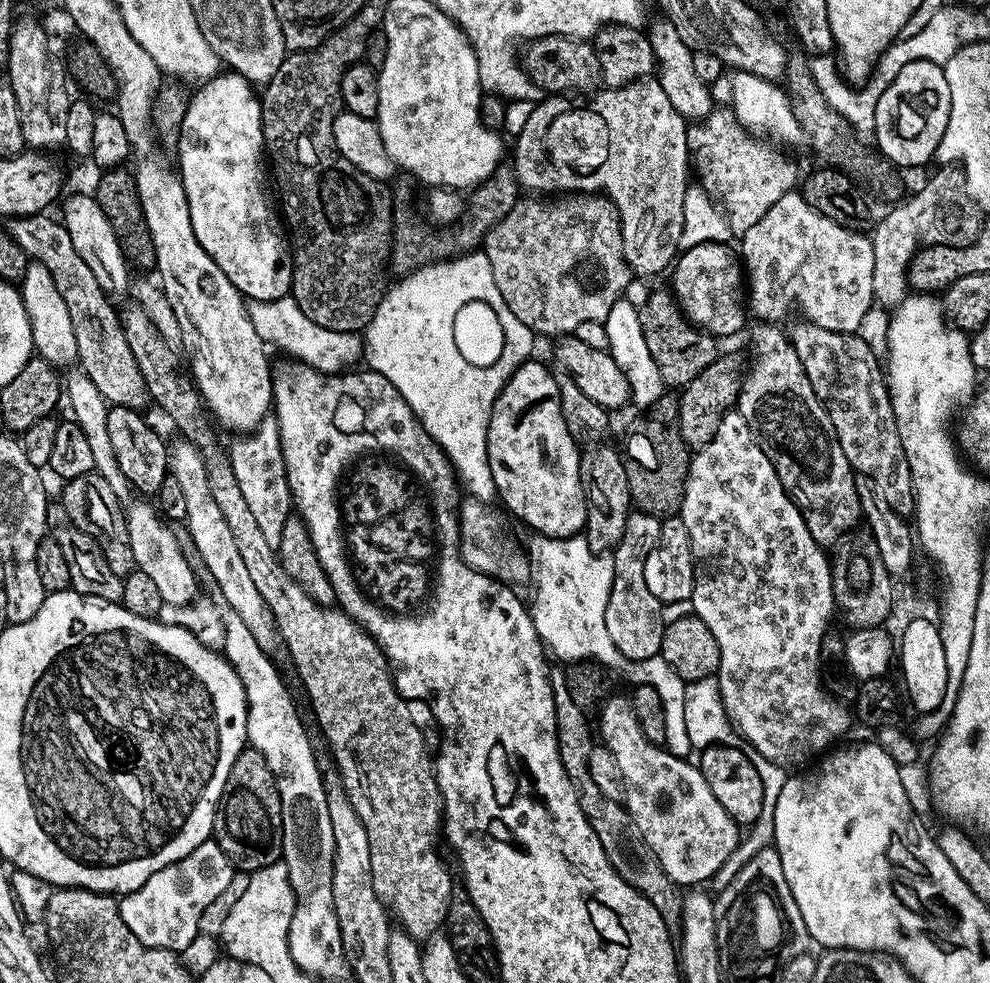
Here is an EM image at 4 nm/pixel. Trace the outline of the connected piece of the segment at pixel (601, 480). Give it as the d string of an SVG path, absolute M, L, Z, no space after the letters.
M608 444L602 445L601 448L585 447L580 453L580 481L588 507L582 534L588 539L590 550L597 554L611 553L619 546L622 534L626 534L626 522L634 508L624 459L619 451L616 453Z

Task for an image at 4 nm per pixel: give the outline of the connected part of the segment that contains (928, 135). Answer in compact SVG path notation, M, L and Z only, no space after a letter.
M929 60L906 62L898 78L890 82L889 88L874 103L874 110L874 144L879 155L891 160L897 169L916 168L931 161L942 142L942 134L946 134L946 122L950 118L950 89L943 67Z

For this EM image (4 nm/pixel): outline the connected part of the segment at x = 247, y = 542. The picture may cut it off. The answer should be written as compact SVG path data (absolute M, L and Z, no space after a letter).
M131 306L132 308L123 309L122 323L124 325L124 333L126 334L126 342L130 346L130 354L134 354L134 362L138 362L138 370L144 379L144 385L148 388L148 395L151 403L157 404L170 419L176 423L176 428L181 437L192 443L193 446L201 454L208 471L211 493L214 494L214 499L218 502L218 507L222 510L222 515L226 518L226 525L230 526L230 531L234 534L235 545L238 546L240 557L243 559L243 565L246 566L247 573L250 574L251 581L254 582L255 589L262 596L262 601L266 602L266 606L270 608L270 613L273 614L273 620L276 628L278 629L279 639L288 647L288 656L292 659L292 664L296 667L296 672L300 675L300 680L304 683L304 688L308 691L308 700L312 703L312 712L316 715L316 724L324 731L324 736L328 739L328 748L332 751L332 756L336 759L336 768L340 785L344 787L344 792L348 795L350 806L354 806L354 814L358 814L358 818L362 822L362 826L366 830L366 842L370 842L370 874L374 882L374 894L378 894L378 898L384 903L385 908L388 910L389 917L398 923L399 931L405 932L418 942L428 940L431 936L437 935L445 927L446 921L450 915L450 909L453 907L452 901L452 876L448 873L448 868L444 865L444 860L440 857L440 852L436 849L436 835L439 837L442 832L442 817L444 814L444 803L440 800L440 787L436 781L436 773L434 771L434 760L430 755L428 756L428 748L424 745L424 736L420 733L420 728L416 725L416 720L412 717L409 701L404 700L398 694L396 683L392 681L392 673L388 666L388 659L384 657L384 649L378 643L376 645L377 637L371 632L364 631L359 624L352 621L348 615L339 607L333 606L331 608L324 608L318 602L314 602L314 598L310 598L310 594L306 594L306 590L302 590L302 586L298 586L298 582L294 582L290 578L290 574L286 574L286 570L280 564L280 557L277 556L276 550L271 549L269 543L265 541L265 535L262 534L261 527L257 525L257 520L250 514L250 509L246 506L246 501L242 498L238 481L234 476L234 470L231 468L229 460L229 453L219 448L216 445L216 440L212 437L213 425L210 423L209 417L206 415L205 405L200 399L199 392L196 391L193 381L185 378L185 369L182 367L182 356L173 345L167 344L162 338L162 334L158 334L158 330L154 326L154 322L146 314L146 310L142 310L139 306Z

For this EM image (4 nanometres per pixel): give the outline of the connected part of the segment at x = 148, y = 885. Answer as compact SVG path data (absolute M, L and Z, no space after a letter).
M210 838L198 850L186 854L178 862L158 870L138 890L127 893L119 901L122 922L130 926L130 934L151 948L165 948L177 954L183 953L200 930L202 910L230 886L234 874L228 856L217 846L215 839Z

